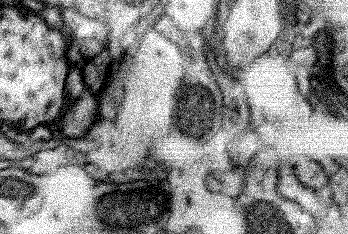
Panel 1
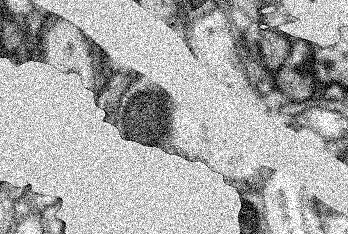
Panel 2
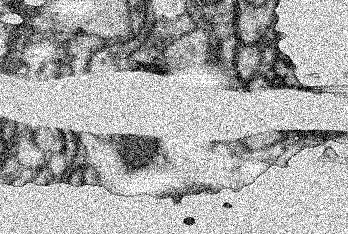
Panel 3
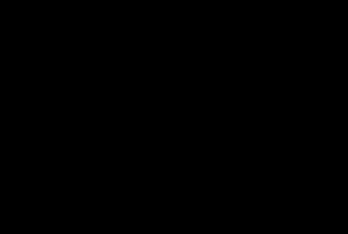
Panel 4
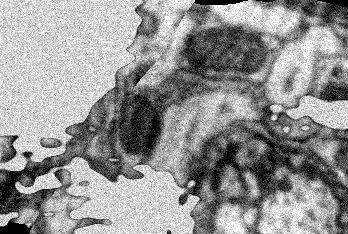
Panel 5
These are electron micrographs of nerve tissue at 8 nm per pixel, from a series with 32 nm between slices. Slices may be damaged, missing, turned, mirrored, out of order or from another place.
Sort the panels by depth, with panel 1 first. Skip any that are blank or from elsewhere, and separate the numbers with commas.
1, 2, 5, 3

